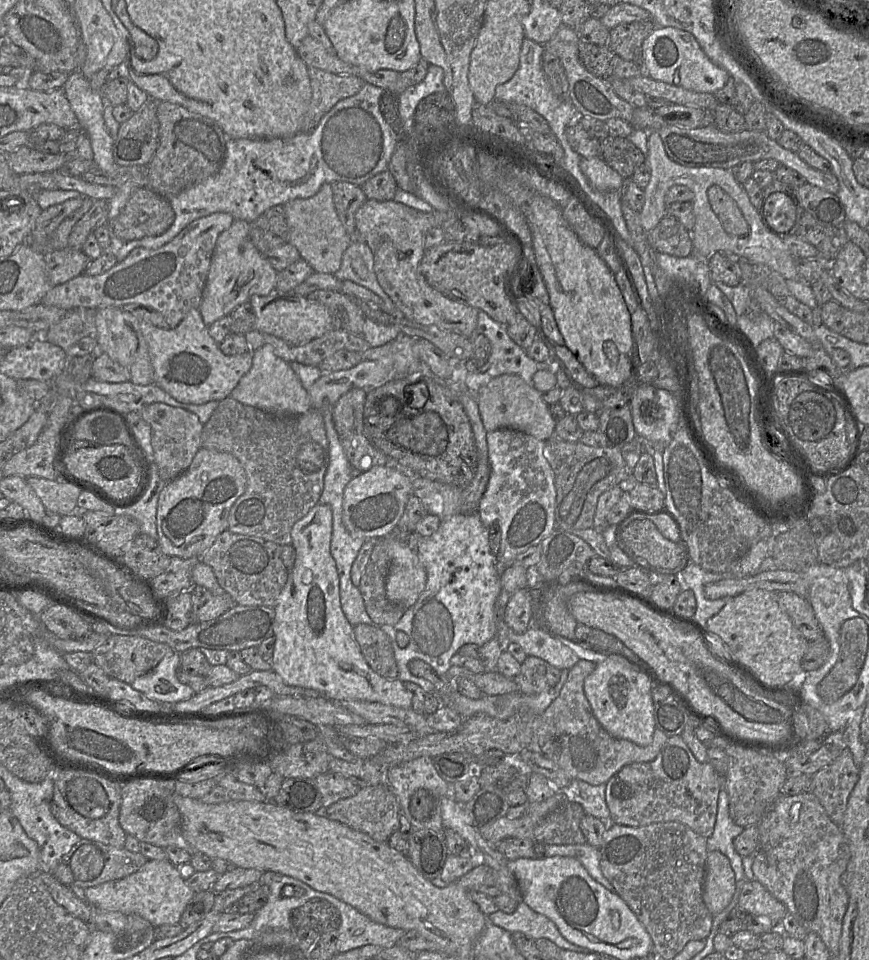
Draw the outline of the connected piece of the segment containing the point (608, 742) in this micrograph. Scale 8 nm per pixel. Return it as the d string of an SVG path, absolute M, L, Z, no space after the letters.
M579 660L570 668L559 696L539 718L539 726L527 749L556 763L571 779L583 780L591 785L606 783L624 766L653 761L668 737L655 728L648 746L612 737L597 721L584 693L584 681L596 668L588 660Z

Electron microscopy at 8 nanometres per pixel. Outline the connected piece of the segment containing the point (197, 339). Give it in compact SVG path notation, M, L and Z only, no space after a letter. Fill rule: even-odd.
M191 309L175 327L161 329L140 320L154 369L154 384L181 403L201 405L230 397L240 379L252 367L252 352L228 356L209 334L199 309Z

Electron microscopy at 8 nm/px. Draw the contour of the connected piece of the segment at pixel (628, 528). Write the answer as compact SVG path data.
M639 514L625 519L619 527L616 527L615 532L618 546L639 568L675 575L690 561L689 553L683 542L674 542L665 538L651 520Z

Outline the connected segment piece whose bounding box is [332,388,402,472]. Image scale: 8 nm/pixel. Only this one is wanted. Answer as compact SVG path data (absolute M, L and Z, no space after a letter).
M353 388L332 408L340 441L352 467L366 472L375 466L402 468L398 462L376 448L363 431L363 412L367 390Z

